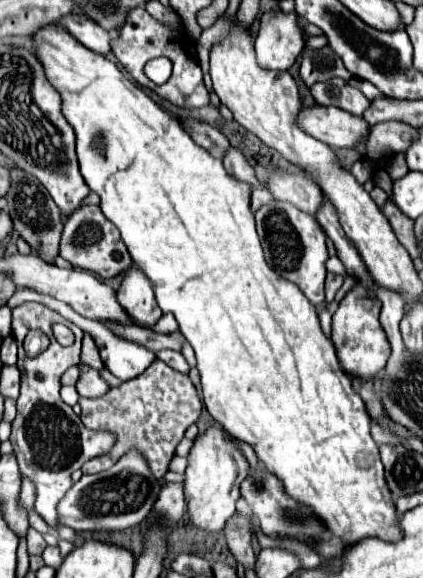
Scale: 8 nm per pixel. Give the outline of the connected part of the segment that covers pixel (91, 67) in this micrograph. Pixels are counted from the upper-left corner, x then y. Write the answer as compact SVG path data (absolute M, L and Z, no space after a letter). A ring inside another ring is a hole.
M45 24L31 34L31 40L35 46L35 56L47 74L47 80L61 94L63 116L67 118L67 122L75 130L77 158L79 158L81 174L83 174L87 186L99 194L99 198L101 198L99 206L101 206L105 218L117 226L117 230L121 232L121 240L125 242L133 262L153 282L153 290L155 290L155 298L157 298L159 308L163 312L169 312L175 316L175 320L179 322L179 330L183 332L183 336L187 338L187 342L195 350L197 370L201 374L201 386L203 386L203 404L207 406L209 414L215 418L215 422L225 426L225 430L229 430L229 434L233 438L247 442L255 450L259 462L271 474L275 474L281 480L285 494L289 494L293 500L309 506L313 510L313 514L321 520L321 524L333 536L341 538L345 548L361 542L367 536L379 536L381 540L389 540L389 542L401 540L401 528L399 528L399 514L395 508L395 498L393 498L393 494L385 482L385 476L383 476L383 464L379 460L379 446L371 438L371 430L369 430L371 418L367 414L365 402L353 390L351 378L345 372L341 372L339 360L335 356L335 348L333 348L331 340L327 340L325 334L321 332L315 306L305 298L305 294L293 282L281 278L275 270L271 270L267 266L267 262L263 258L263 248L261 248L261 242L259 242L259 236L255 230L253 212L249 206L251 186L245 186L245 182L237 182L237 178L231 178L231 174L227 174L227 170L223 168L223 162L219 158L213 158L199 144L195 144L191 140L191 136L181 128L181 124L177 122L175 116L169 116L135 82L125 78L125 74L117 68L115 62L111 62L105 56L85 48L63 26Z

